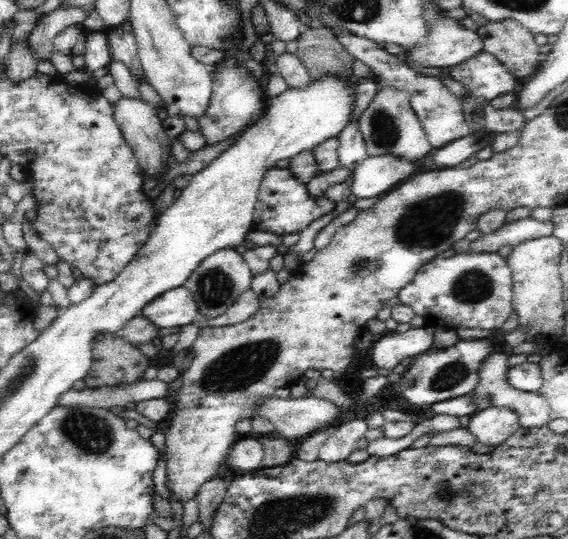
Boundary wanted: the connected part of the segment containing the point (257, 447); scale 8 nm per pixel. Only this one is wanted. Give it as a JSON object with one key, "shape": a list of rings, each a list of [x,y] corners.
{"shape":[[[243,436],[232,445],[226,459],[226,467],[232,471],[259,471],[264,459],[263,445],[254,436]]]}

